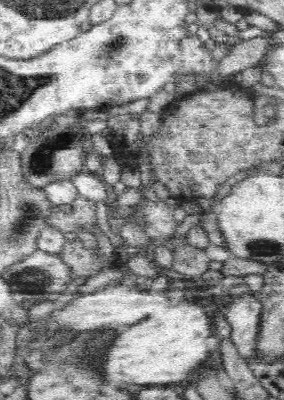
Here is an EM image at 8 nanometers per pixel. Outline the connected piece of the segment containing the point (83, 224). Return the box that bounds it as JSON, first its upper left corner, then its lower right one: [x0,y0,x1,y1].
[46,195,96,232]

